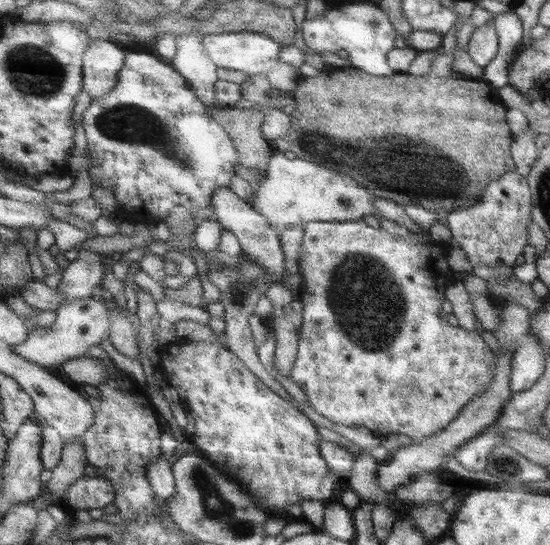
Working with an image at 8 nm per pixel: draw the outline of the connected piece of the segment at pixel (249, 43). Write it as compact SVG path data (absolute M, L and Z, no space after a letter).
M246 31L205 35L205 47L219 67L242 70L245 77L264 73L270 80L272 87L278 88L282 93L295 90L301 79L298 76L297 68L294 68L289 63L279 61L278 54L282 45L268 34Z

